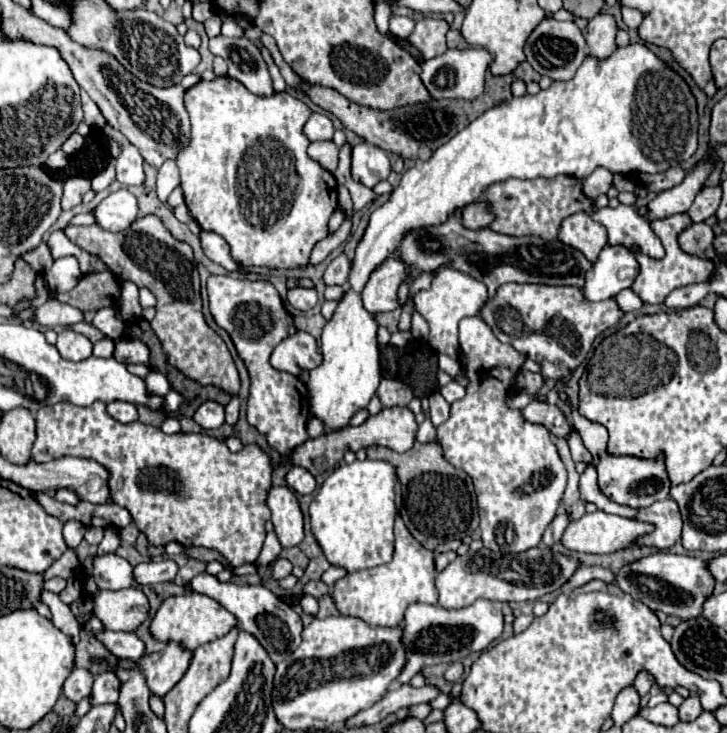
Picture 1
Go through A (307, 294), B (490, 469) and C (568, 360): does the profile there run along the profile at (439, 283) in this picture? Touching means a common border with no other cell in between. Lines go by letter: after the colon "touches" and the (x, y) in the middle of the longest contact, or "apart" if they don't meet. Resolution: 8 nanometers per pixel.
A: apart
B: touches (458, 332)
C: touches (482, 307)

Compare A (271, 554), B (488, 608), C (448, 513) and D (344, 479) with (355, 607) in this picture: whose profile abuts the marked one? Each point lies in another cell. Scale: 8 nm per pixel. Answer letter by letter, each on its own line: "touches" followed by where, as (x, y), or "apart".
A: apart
B: touches (415, 602)
C: touches (405, 523)
D: touches (393, 533)

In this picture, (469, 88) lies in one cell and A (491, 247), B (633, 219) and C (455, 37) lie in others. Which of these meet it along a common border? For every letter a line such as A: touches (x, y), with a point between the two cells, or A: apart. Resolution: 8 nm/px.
A: apart
B: apart
C: touches (459, 49)

